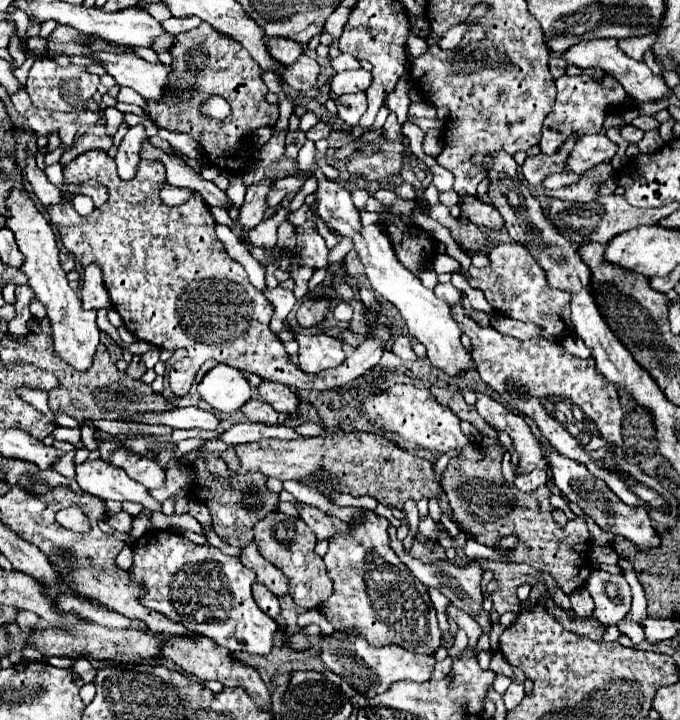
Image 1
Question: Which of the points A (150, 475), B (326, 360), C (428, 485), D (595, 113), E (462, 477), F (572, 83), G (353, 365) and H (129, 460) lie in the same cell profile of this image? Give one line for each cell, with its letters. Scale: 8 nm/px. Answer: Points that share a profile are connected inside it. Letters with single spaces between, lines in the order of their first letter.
A H
B
C
D F
E
G

